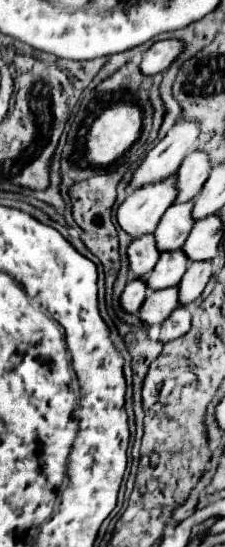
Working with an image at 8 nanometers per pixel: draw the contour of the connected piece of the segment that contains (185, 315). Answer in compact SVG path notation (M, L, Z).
M176 308L170 314L170 320L166 320L166 324L162 324L160 330L160 342L170 342L176 340L180 336L184 336L190 328L190 312L188 308Z

